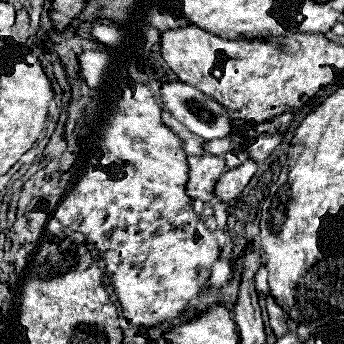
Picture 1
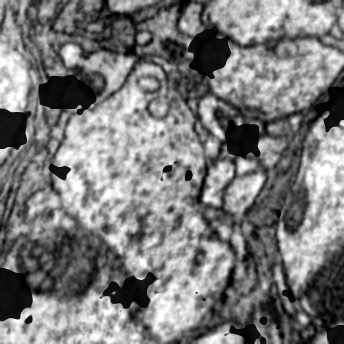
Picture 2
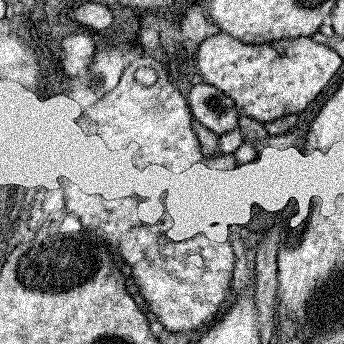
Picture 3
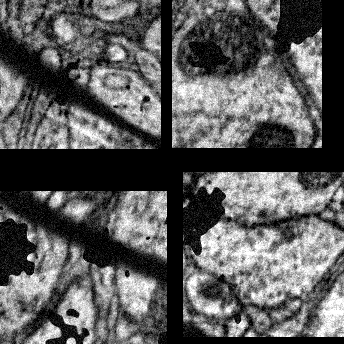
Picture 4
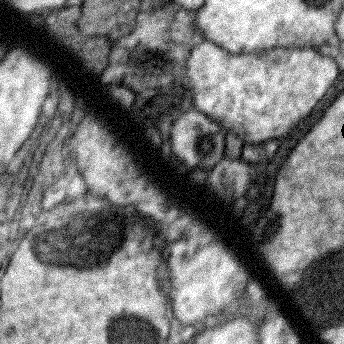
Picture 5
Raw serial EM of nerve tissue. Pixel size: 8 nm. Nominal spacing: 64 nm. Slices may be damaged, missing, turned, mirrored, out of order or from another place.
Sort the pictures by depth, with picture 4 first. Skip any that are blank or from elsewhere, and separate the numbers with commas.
4, 3, 1, 2, 5

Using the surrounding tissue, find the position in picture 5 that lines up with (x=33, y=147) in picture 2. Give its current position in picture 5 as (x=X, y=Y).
(x=59, y=118)

